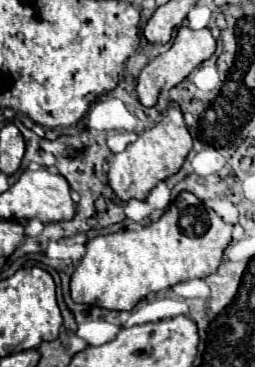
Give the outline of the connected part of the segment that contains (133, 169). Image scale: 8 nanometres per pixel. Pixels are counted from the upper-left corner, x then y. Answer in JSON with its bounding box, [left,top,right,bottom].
[107,102,191,200]

